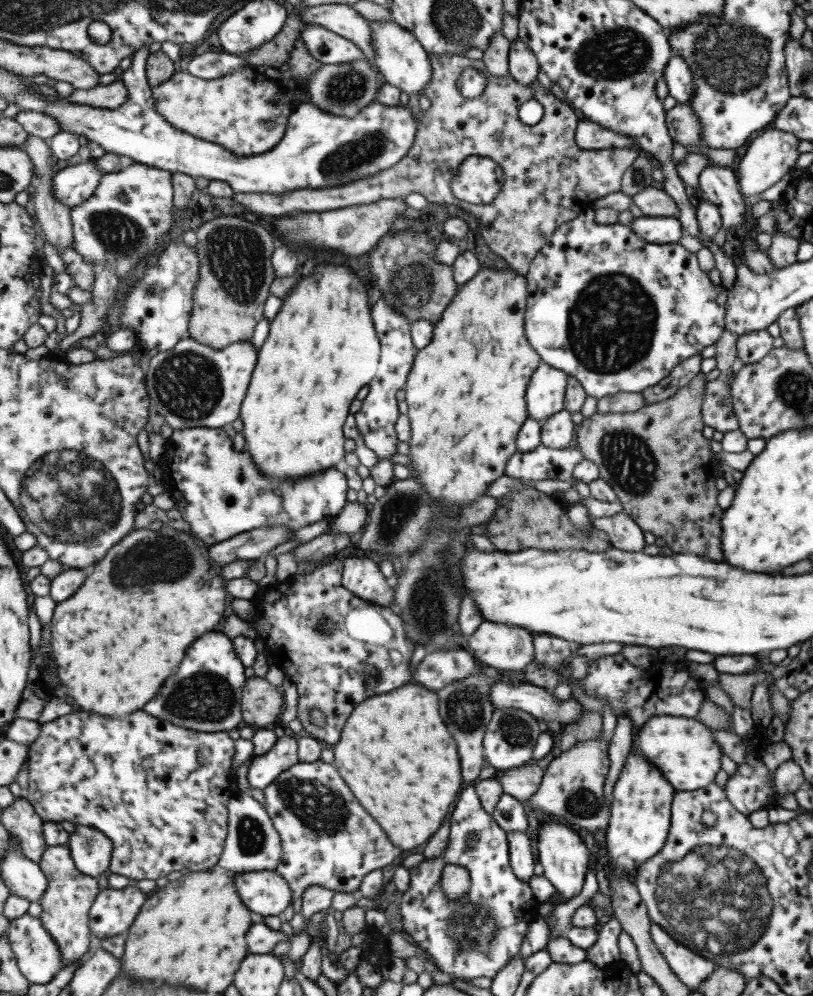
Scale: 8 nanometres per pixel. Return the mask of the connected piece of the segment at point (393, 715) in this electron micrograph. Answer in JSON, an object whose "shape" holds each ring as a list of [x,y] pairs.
{"shape":[[[409,682],[407,686],[401,686],[401,690],[393,690],[393,694],[381,694],[369,698],[369,702],[361,702],[352,716],[341,741],[334,746],[334,765],[345,774],[345,780],[357,798],[361,798],[361,804],[369,814],[389,830],[389,838],[393,838],[395,846],[413,850],[428,843],[441,828],[463,788],[457,742],[451,738],[439,714],[439,696],[423,686],[415,686],[415,682]]]}

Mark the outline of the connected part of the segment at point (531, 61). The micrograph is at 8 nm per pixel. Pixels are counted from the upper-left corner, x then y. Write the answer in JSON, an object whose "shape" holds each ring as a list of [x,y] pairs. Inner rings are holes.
{"shape":[[[520,38],[510,46],[510,74],[520,83],[530,85],[537,81],[540,64],[534,50]]]}

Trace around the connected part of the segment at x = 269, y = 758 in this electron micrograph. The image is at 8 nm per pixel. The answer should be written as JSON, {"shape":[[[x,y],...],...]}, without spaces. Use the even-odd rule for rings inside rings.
{"shape":[[[282,730],[270,752],[253,758],[248,774],[252,788],[266,789],[283,771],[295,766],[300,761],[298,744],[295,736]]]}

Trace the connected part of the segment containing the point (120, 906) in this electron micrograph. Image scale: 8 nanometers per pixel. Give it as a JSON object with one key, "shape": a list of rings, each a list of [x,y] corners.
{"shape":[[[136,886],[100,890],[91,908],[92,934],[96,941],[129,931],[139,916],[149,894]]]}

